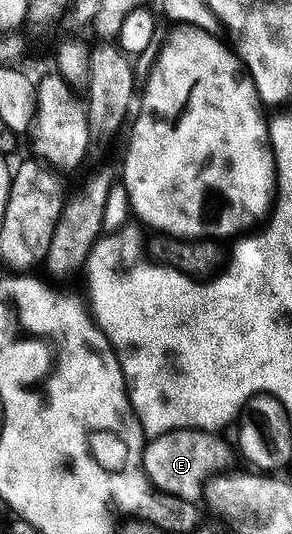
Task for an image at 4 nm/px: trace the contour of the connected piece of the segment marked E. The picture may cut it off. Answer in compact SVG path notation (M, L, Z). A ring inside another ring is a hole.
M194 428L172 430L153 436L142 449L142 468L151 485L166 495L194 501L203 494L206 481L213 475L225 472L236 459L236 451L217 434L195 431Z

